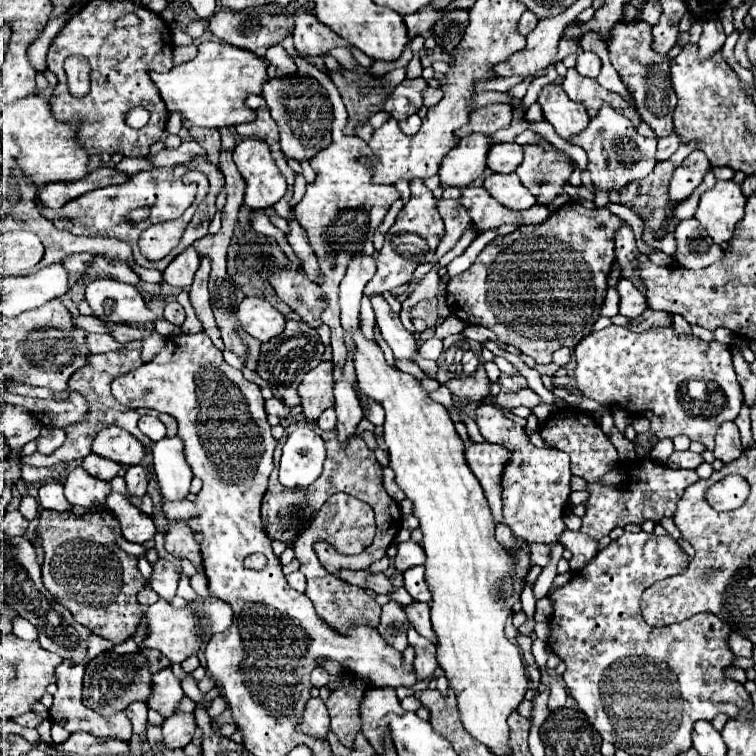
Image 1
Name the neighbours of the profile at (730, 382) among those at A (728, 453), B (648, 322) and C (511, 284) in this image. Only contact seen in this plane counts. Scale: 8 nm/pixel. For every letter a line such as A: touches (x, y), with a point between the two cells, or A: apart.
A: touches (717, 430)
B: touches (647, 329)
C: touches (581, 339)

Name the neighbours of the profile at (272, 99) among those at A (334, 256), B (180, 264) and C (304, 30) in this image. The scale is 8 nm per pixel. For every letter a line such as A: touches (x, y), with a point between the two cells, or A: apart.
A: touches (331, 105)
B: apart
C: apart

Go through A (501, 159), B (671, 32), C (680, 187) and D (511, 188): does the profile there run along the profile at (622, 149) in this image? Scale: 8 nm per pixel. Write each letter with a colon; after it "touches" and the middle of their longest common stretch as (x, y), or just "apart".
A: apart
B: apart
C: apart
D: apart

